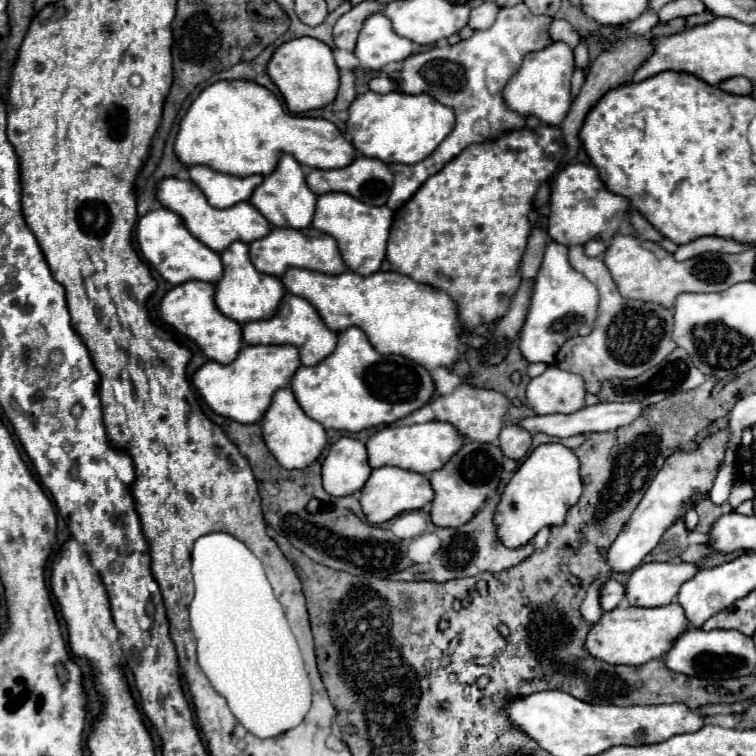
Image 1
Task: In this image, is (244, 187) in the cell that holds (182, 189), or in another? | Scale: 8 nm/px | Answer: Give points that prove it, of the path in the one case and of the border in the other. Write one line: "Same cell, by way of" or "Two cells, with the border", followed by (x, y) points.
Two cells, with the border (187, 177), (204, 192), (212, 206), (226, 209), (240, 202), (249, 201)

